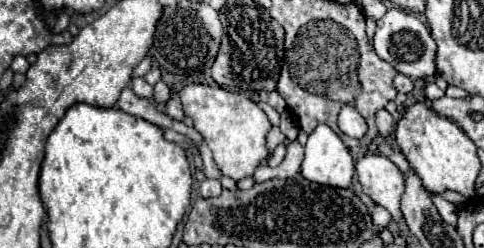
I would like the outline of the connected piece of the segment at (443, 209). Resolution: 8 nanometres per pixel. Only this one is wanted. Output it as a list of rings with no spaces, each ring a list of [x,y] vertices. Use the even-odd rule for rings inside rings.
[[[433,196],[433,202],[435,202],[439,214],[443,216],[443,220],[445,220],[447,224],[451,224],[453,228],[457,228],[457,206],[451,204],[451,202],[447,202],[447,200],[441,198],[441,196]]]

